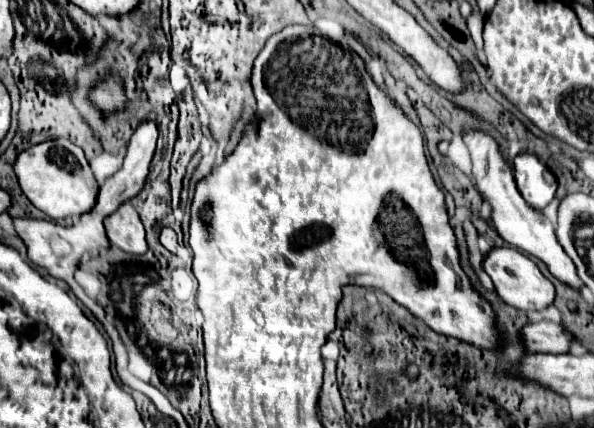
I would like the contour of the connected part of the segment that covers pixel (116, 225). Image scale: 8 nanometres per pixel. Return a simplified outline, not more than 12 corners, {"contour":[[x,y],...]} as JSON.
{"contour":[[130,202],[104,220],[110,242],[134,256],[148,252],[142,220]]}

